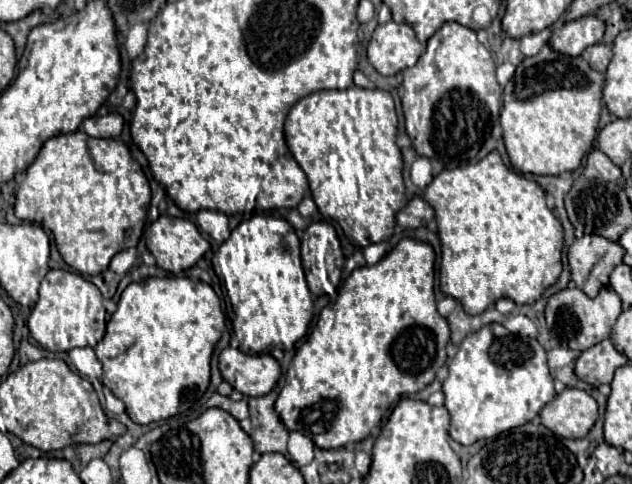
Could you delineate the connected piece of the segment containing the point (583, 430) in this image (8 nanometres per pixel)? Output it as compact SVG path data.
M564 389L540 411L542 425L564 439L582 439L598 419L592 395L580 389Z

